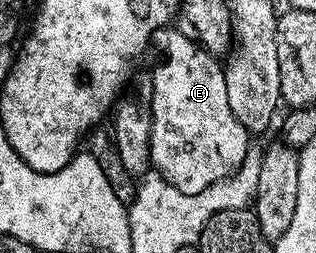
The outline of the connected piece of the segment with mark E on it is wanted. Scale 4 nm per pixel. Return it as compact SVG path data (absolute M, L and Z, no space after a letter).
M167 27L158 30L156 34L156 45L159 45L167 57L159 63L154 69L154 78L150 81L150 98L148 104L151 109L151 147L150 147L150 164L155 170L166 180L171 182L178 190L186 195L196 195L200 191L206 190L212 183L222 181L228 176L233 176L235 170L242 165L244 158L250 152L248 140L250 140L249 132L236 121L236 116L233 115L229 106L227 88L225 86L225 68L223 62L219 60L215 54L210 53L202 45L198 44L194 38L190 37L181 28Z

